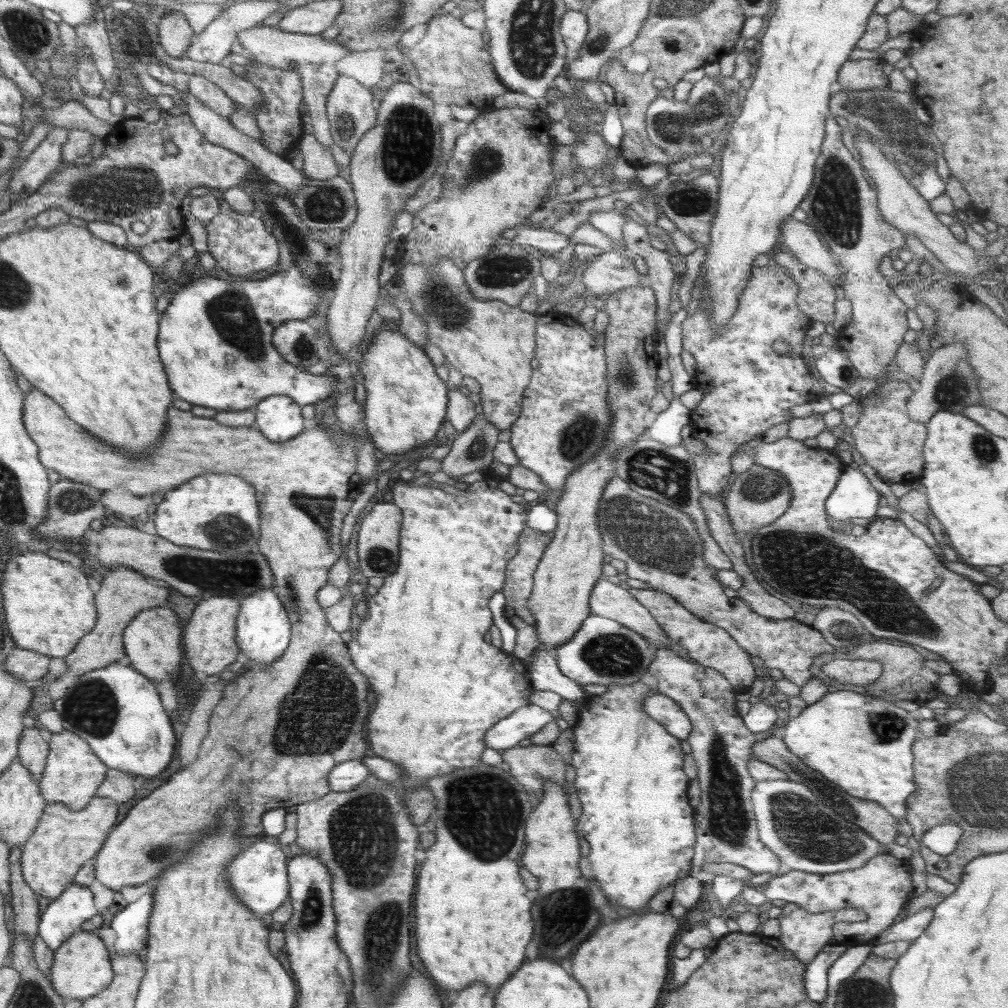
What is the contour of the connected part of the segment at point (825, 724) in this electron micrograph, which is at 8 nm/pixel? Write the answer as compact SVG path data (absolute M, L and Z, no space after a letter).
M848 690L826 693L818 702L808 705L796 717L791 717L784 728L783 741L788 750L828 780L836 782L850 795L862 800L881 804L899 820L898 832L908 838L913 836L912 826L906 822L906 801L916 790L913 775L914 740L921 736L918 730L918 716L882 698L858 694Z

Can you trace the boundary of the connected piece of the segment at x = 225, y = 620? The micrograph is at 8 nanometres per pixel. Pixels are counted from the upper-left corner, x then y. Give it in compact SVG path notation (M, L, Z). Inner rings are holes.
M227 596L201 600L196 605L184 629L185 656L194 672L203 672L207 676L217 675L240 658L241 650L236 640L236 622L240 609L239 600Z

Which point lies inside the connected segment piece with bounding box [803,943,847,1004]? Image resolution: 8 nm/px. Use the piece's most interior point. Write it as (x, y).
(815, 976)

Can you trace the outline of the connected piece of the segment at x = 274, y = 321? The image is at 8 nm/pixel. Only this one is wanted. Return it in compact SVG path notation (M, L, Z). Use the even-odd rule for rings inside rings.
M298 265L290 266L286 272L276 273L268 275L268 278L262 280L251 280L251 281L238 281L221 274L217 277L200 277L198 280L193 280L188 286L183 286L178 289L178 292L174 294L163 313L163 320L160 321L160 332L159 332L159 357L163 361L164 366L168 366L167 377L172 378L172 396L176 395L178 398L192 404L193 406L206 406L206 408L214 408L218 411L238 411L248 410L255 408L264 398L268 398L272 395L282 395L292 398L292 402L296 402L296 405L301 408L306 405L314 405L318 401L328 399L328 396L332 393L338 393L339 395L345 393L345 384L342 380L337 381L331 379L326 375L315 375L310 371L298 368L289 362L286 362L278 351L274 348L271 338L274 329L280 326L283 322L290 320L304 320L311 317L313 312L317 310L321 304L321 298L319 295L319 288L313 287L311 280L305 275L305 272L300 270Z

